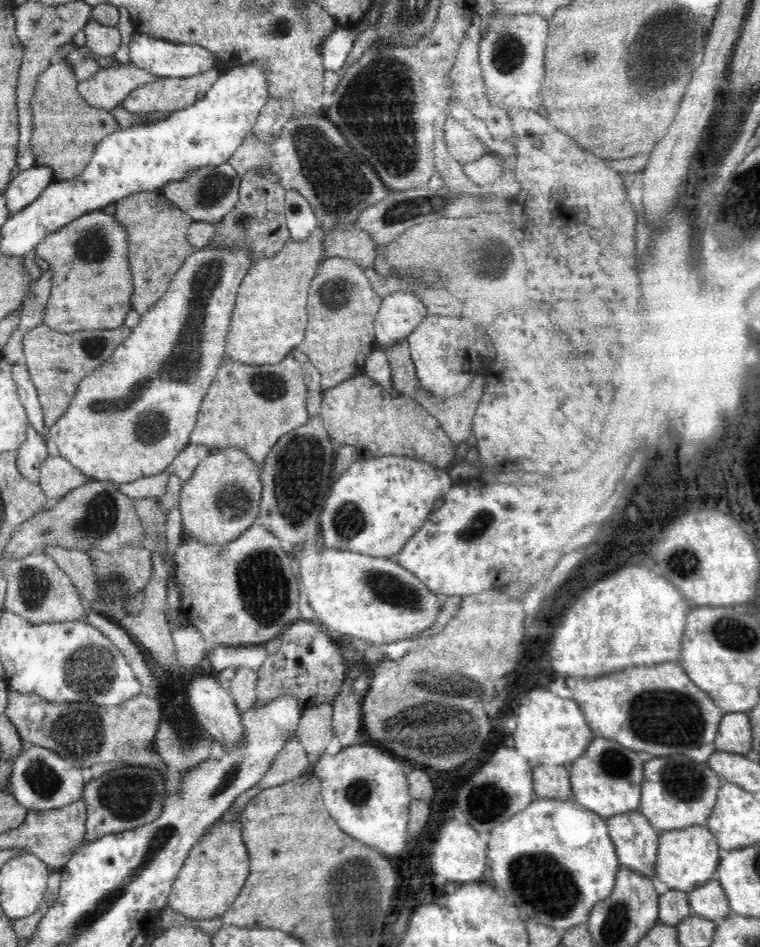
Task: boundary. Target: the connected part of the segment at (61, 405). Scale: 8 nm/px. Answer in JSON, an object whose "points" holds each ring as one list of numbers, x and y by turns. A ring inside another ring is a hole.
{"points":[[42,323,24,335,23,354,31,379,35,384,42,411,44,425,50,428,66,412,70,399,75,395,79,382,96,367,105,363,117,347,130,336,131,329,125,324,115,329,95,331,58,332]]}

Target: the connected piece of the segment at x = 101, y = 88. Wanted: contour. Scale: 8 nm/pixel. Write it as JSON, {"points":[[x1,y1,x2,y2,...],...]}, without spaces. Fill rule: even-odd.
{"points":[[122,64,114,69,99,70,94,79,78,84,77,90,88,105,111,112,123,105,134,90,160,80,160,77,148,74,147,70]]}

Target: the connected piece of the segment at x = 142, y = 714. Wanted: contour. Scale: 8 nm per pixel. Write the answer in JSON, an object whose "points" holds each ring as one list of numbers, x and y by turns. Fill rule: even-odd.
{"points":[[9,686,6,716,17,728,26,745,38,745,57,752,76,768,92,764,129,762,132,765,156,769,169,790,168,768,153,748,153,740,163,719,163,707,158,699,142,692,116,706,97,704,52,704,37,694,24,694]]}

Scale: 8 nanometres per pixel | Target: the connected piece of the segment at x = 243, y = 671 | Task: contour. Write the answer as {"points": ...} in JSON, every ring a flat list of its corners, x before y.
{"points":[[238,668,234,678,230,682,224,682,225,687,230,691,238,710,248,712,248,708,254,708,259,698,256,695,258,687,256,671,249,668]]}

